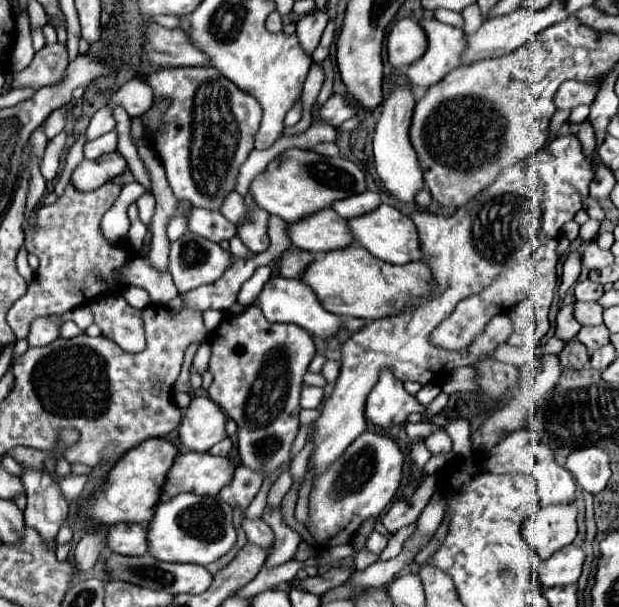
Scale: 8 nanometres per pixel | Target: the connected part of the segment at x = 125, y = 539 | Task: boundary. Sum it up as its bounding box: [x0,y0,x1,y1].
[107,525,147,557]

